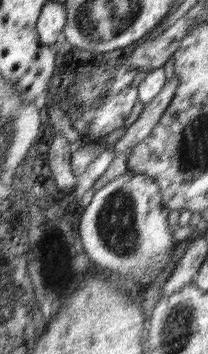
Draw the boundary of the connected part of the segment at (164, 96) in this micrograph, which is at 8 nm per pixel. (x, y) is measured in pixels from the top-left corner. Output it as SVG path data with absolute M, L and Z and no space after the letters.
M174 77L152 101L144 105L142 113L138 115L137 121L134 121L127 127L126 133L113 146L114 157L129 153L134 149L136 144L142 142L152 132L152 129L158 124L160 117L162 117L164 111L170 105L176 88L177 81Z

